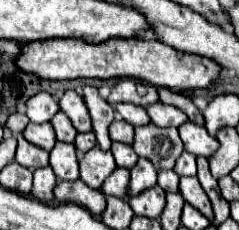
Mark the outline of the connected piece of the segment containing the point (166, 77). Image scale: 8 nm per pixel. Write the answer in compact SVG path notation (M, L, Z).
M44 39L22 43L16 57L16 67L38 79L136 79L154 87L172 91L204 89L218 77L218 65L206 57L190 55L168 47L156 39L106 39L104 43L84 43L82 39Z

